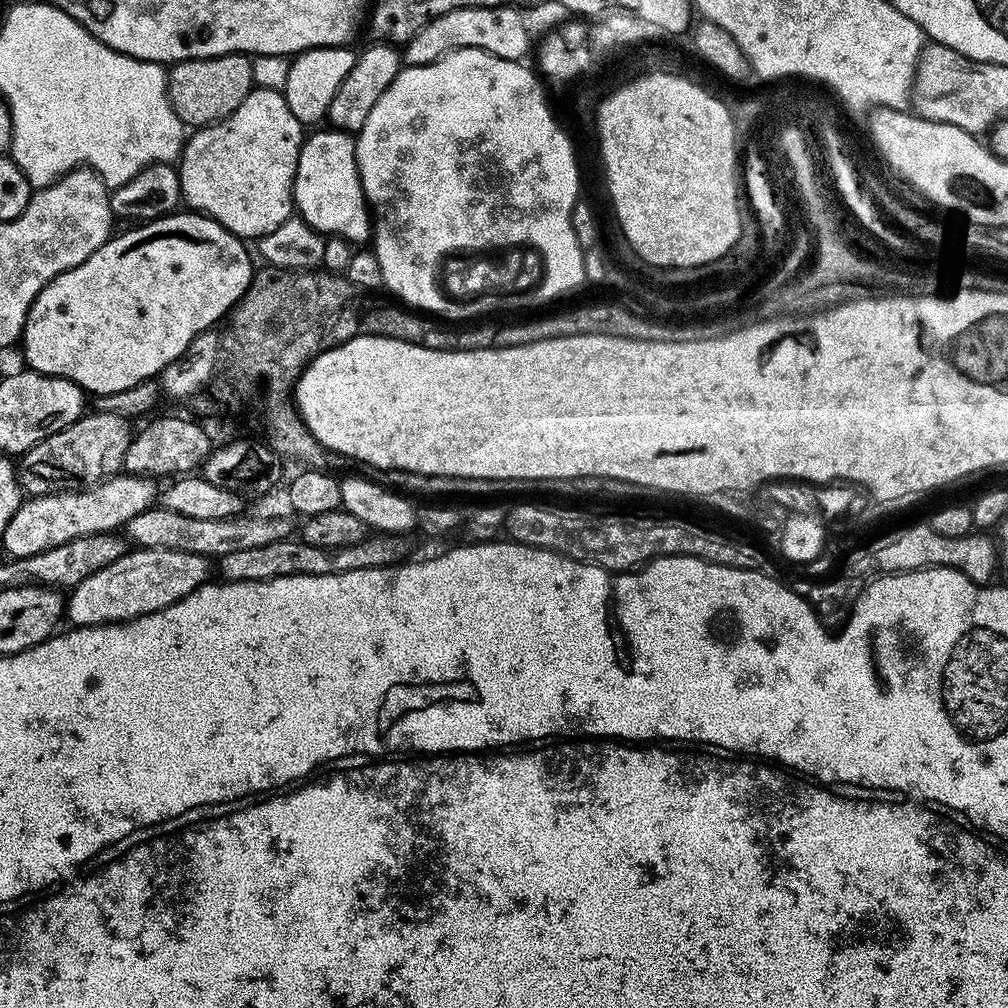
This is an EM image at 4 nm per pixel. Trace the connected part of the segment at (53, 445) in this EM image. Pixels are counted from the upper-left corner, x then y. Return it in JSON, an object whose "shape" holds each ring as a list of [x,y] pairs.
{"shape":[[[92,410],[66,426],[66,430],[50,434],[50,438],[24,453],[24,469],[21,467],[18,472],[21,489],[35,498],[54,492],[95,488],[103,480],[109,480],[123,469],[126,450],[134,435],[134,428],[128,424],[131,424],[129,417]]]}

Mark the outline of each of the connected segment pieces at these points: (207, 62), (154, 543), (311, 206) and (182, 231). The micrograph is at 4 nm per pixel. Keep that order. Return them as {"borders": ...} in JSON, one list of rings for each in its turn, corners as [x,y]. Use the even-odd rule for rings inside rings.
{"borders":[[[[229,50],[225,56],[211,56],[201,60],[182,60],[167,69],[168,97],[170,106],[174,106],[174,114],[189,129],[205,128],[208,124],[215,124],[218,120],[224,120],[251,94],[254,83],[252,78],[252,60],[247,55],[239,56],[239,51]]],[[[153,506],[142,514],[130,518],[126,526],[126,536],[133,545],[141,548],[165,548],[166,550],[186,550],[190,554],[202,554],[209,558],[219,558],[234,550],[250,550],[250,546],[266,546],[270,542],[287,540],[293,535],[293,517],[288,516],[231,516],[229,520],[218,518],[190,518],[163,506]]],[[[327,130],[328,132],[316,132],[305,139],[300,157],[298,158],[298,170],[292,187],[292,202],[299,219],[305,220],[314,231],[325,237],[340,237],[353,245],[363,245],[364,239],[371,237],[374,232],[374,221],[370,215],[368,200],[364,197],[362,182],[358,174],[358,162],[356,161],[356,141],[349,133],[339,130]]],[[[177,210],[167,216],[159,216],[157,220],[129,228],[132,228],[129,232],[124,232],[121,236],[120,233],[113,235],[112,239],[106,241],[101,248],[94,250],[94,254],[90,254],[86,262],[58,274],[36,295],[28,311],[22,333],[24,360],[28,363],[25,365],[31,371],[39,372],[41,376],[61,376],[72,380],[78,387],[83,388],[85,393],[96,396],[130,390],[130,386],[138,386],[143,380],[159,377],[164,367],[177,360],[199,332],[207,332],[216,326],[220,319],[223,321],[246,294],[254,275],[252,260],[248,257],[249,245],[234,233],[226,231],[217,220],[211,220],[209,216],[191,210]]]]}

